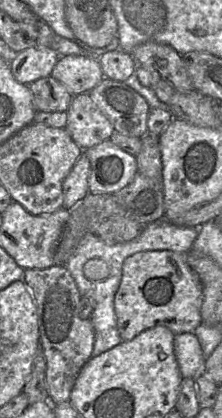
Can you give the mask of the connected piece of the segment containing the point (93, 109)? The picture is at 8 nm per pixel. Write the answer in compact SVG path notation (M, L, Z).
M89 93L73 96L67 113L66 131L83 151L110 139L114 128Z

